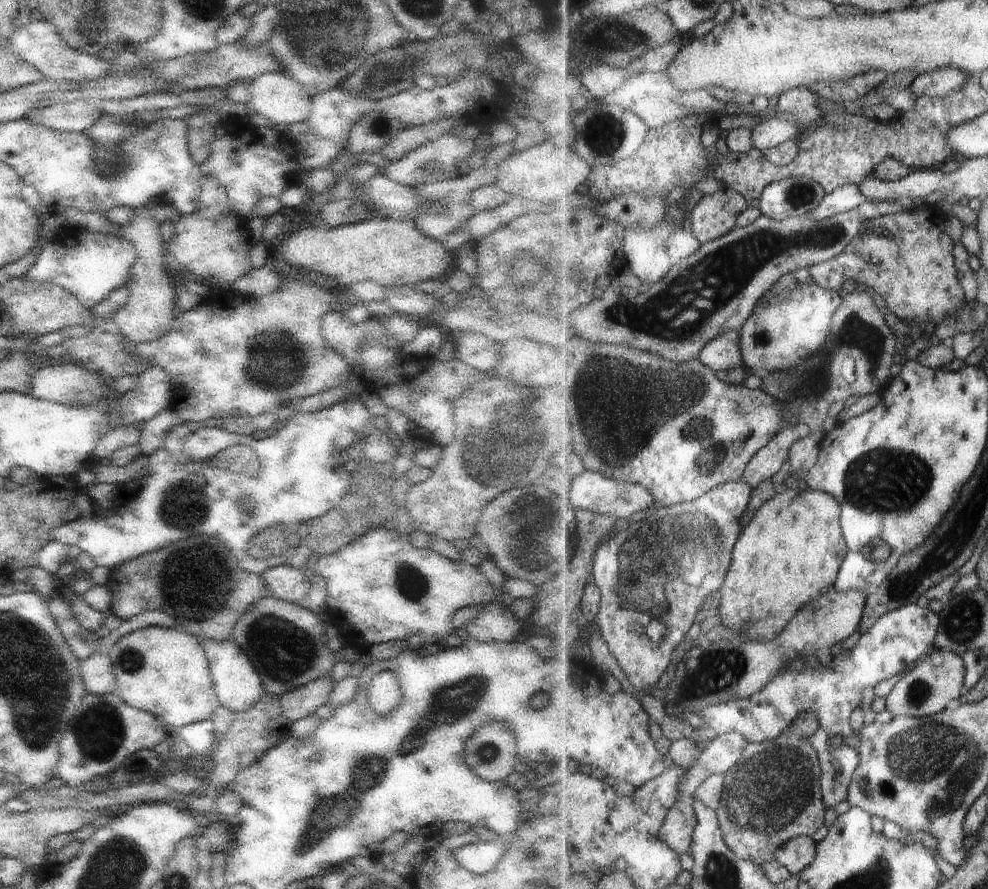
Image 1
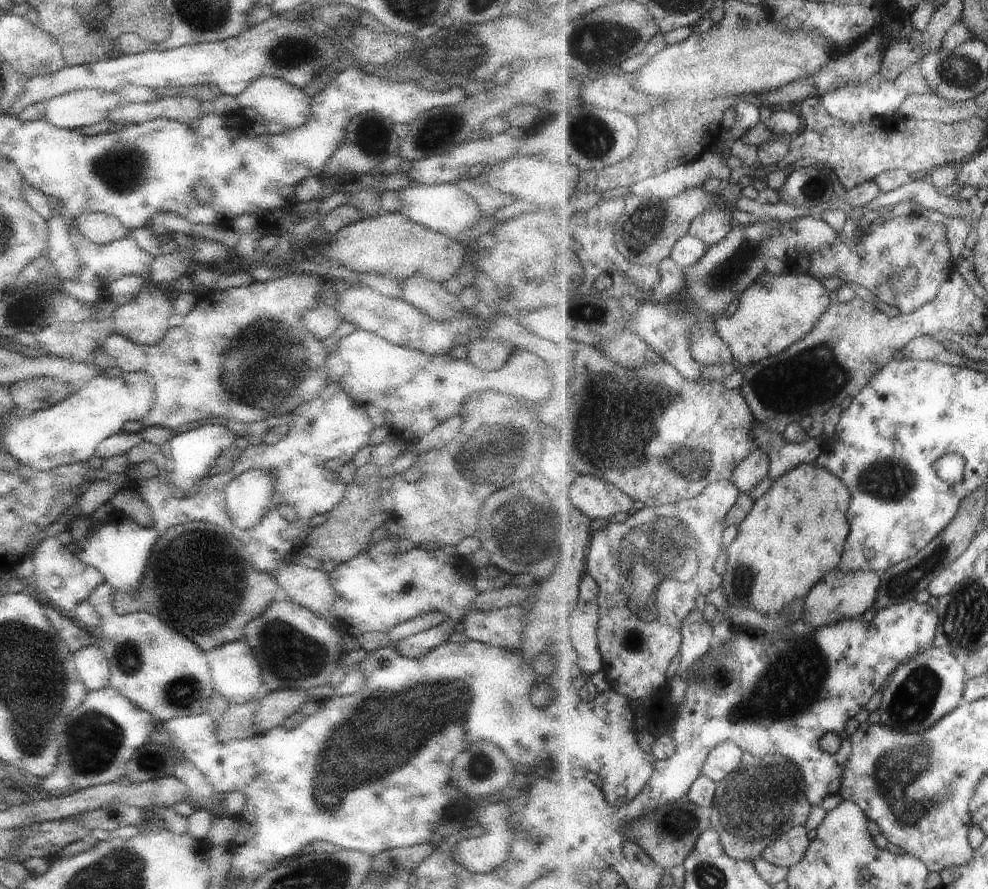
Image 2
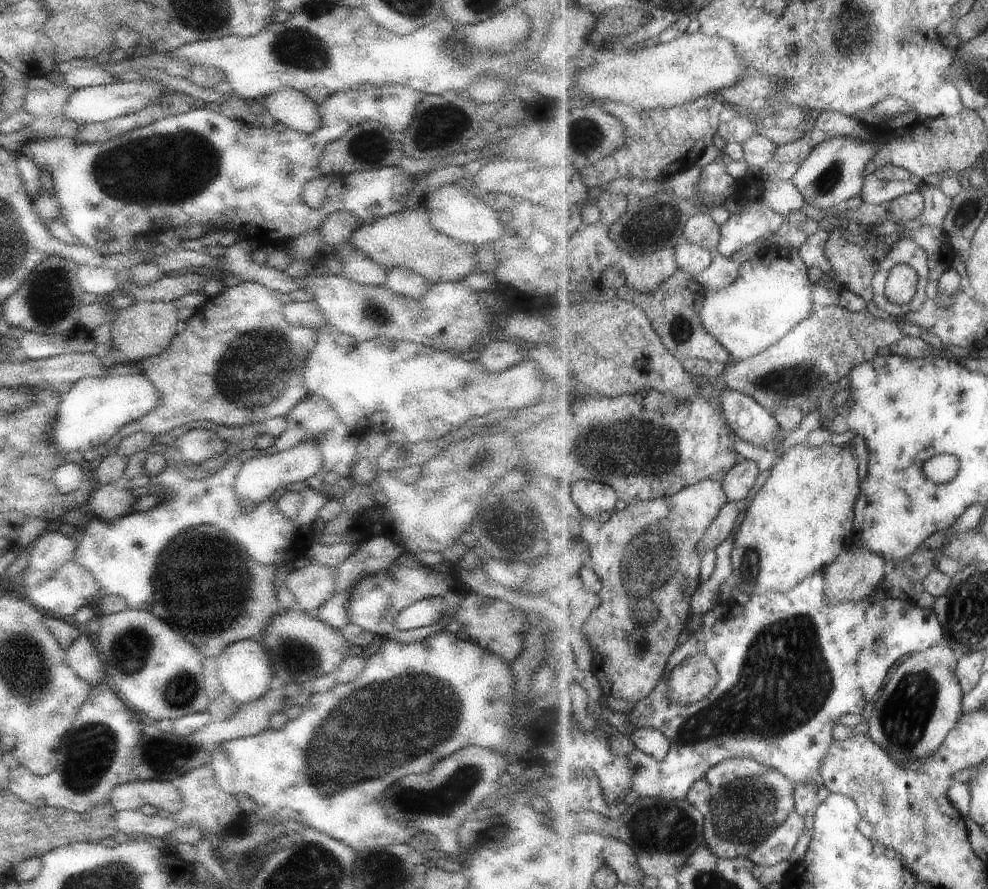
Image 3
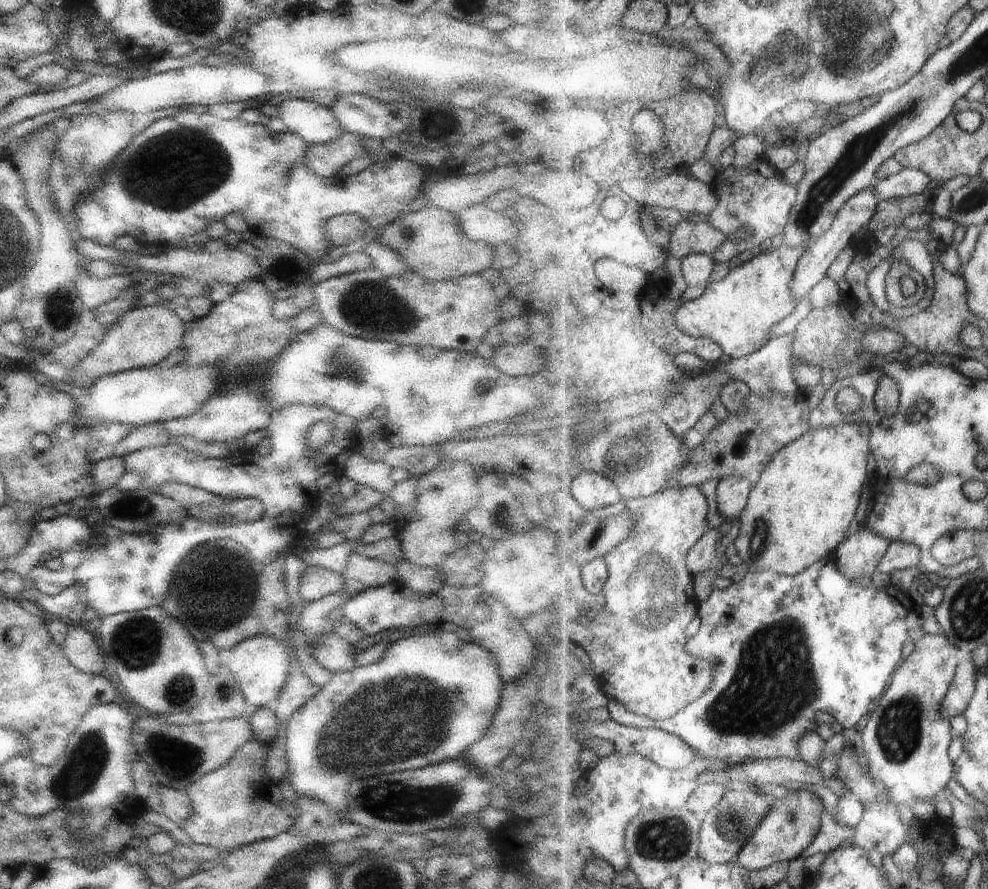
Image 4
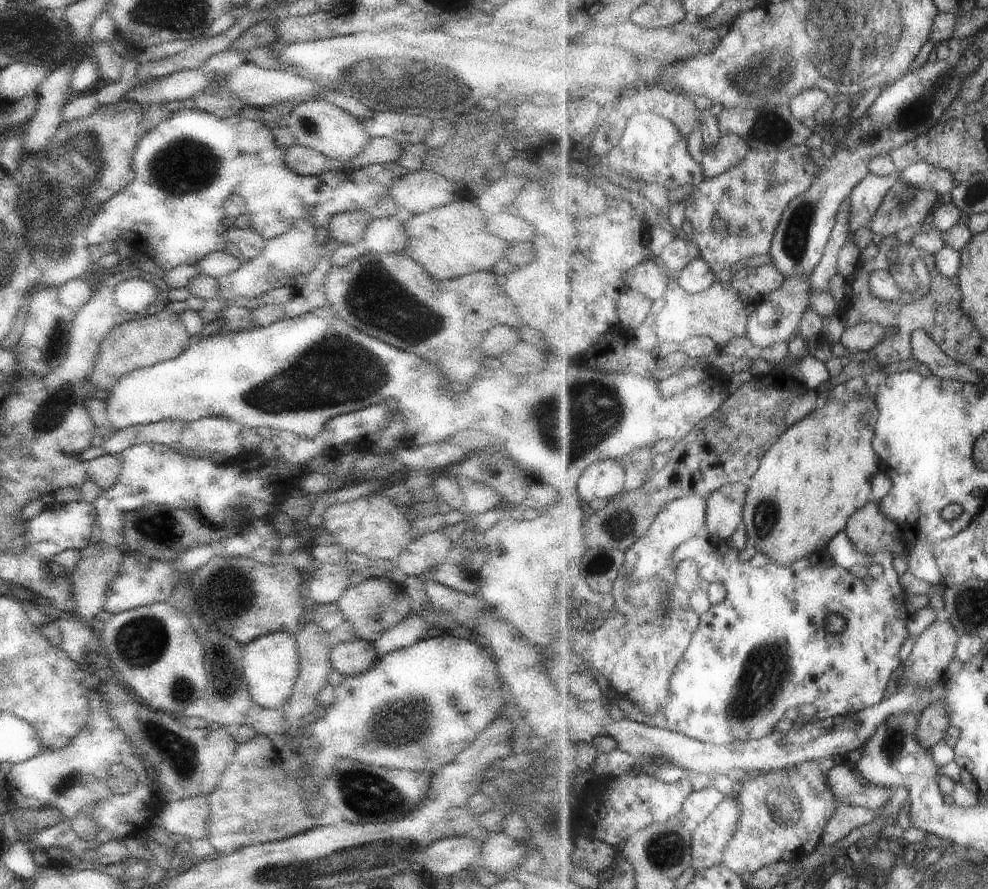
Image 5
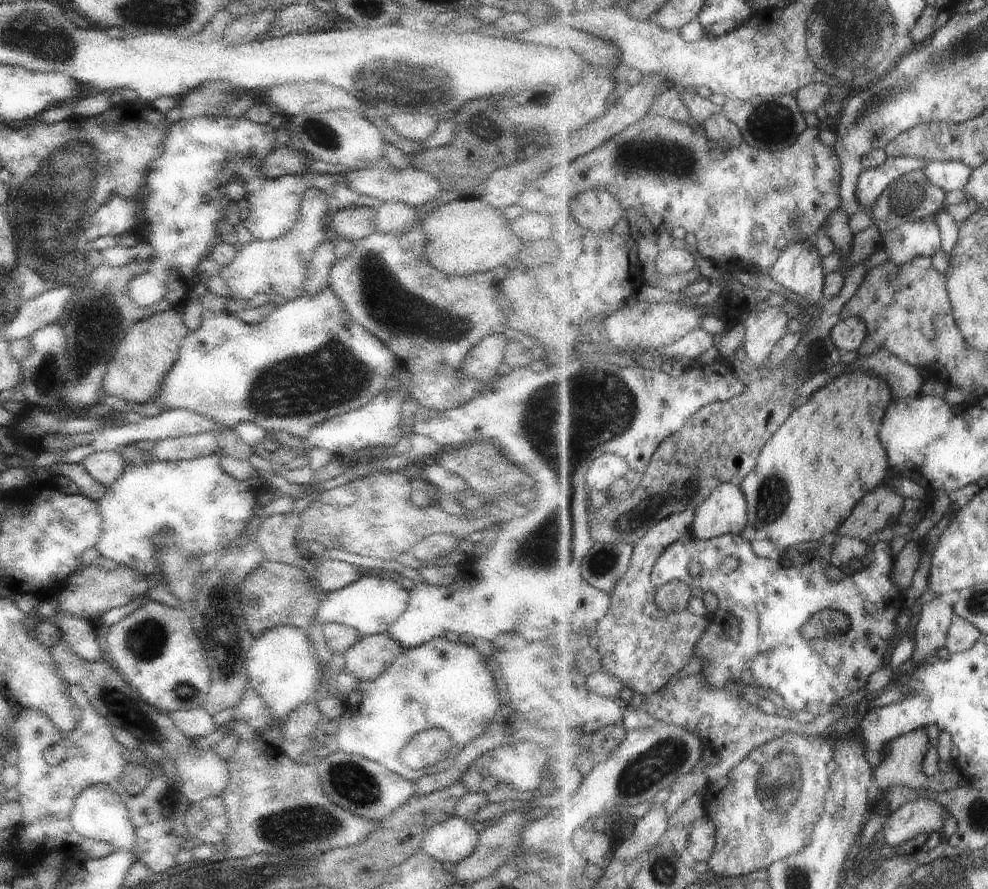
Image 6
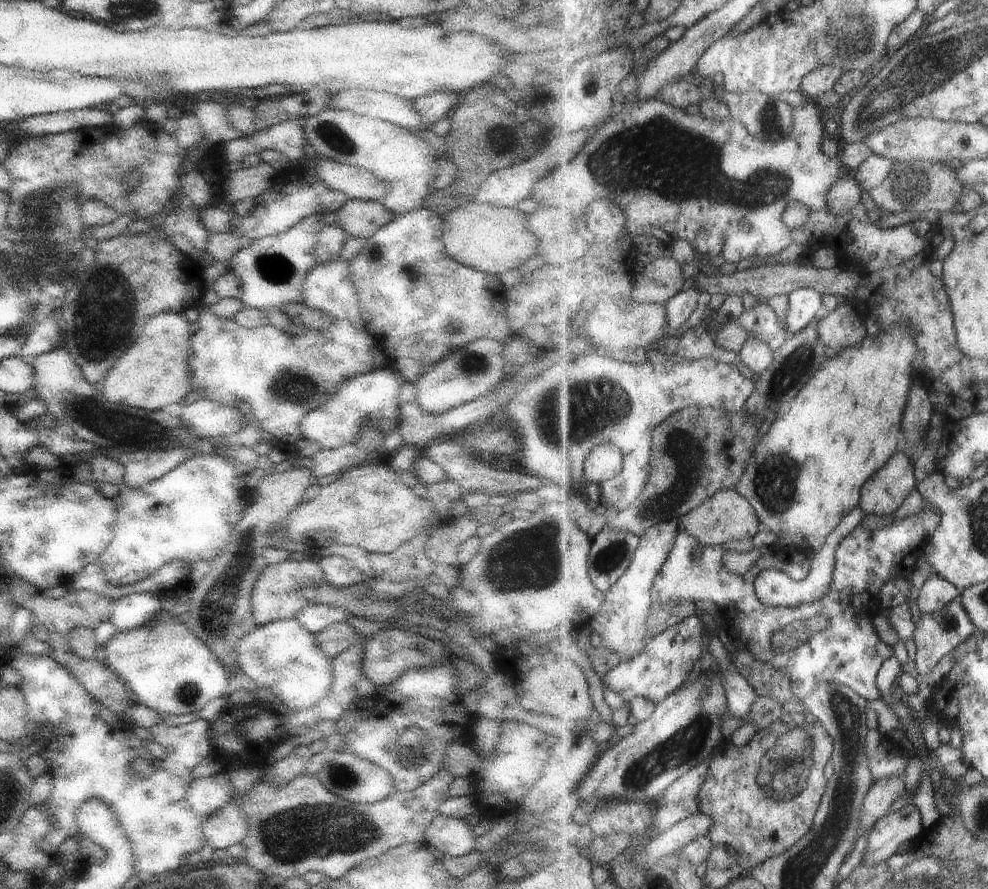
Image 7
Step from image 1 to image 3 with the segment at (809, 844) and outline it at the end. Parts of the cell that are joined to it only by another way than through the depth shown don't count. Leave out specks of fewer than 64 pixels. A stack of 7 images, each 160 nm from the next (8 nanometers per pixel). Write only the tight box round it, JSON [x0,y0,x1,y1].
[746,811,805,867]

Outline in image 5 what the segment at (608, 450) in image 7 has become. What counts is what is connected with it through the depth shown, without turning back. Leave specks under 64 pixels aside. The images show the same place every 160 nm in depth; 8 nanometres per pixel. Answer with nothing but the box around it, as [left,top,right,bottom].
[577,459,625,508]

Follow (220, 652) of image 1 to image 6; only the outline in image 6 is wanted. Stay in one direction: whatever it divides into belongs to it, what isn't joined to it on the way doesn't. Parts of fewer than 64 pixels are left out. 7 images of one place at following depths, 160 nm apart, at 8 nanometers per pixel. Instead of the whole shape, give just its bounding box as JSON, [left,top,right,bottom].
[245,625,321,724]

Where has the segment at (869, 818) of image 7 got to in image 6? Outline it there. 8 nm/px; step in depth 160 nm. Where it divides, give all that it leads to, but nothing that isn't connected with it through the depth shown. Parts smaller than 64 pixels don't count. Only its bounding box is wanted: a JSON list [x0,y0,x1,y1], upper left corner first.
[874,727,972,794]

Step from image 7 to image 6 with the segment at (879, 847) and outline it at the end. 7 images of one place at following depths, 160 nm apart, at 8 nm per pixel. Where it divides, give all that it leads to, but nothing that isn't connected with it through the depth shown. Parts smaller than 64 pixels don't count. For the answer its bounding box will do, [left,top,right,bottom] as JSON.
[881,798,947,847]

